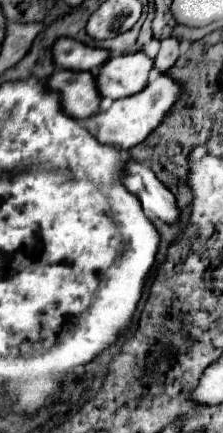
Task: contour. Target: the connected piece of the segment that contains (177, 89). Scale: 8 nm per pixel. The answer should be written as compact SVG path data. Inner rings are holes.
M161 74L157 80L149 82L147 88L141 90L139 94L115 100L109 110L97 112L95 116L91 116L87 120L87 128L99 142L119 144L123 150L129 150L129 148L141 144L155 130L155 126L159 126L159 122L163 122L167 110L171 110L171 106L177 104L179 94L183 94L183 86L179 86L179 82L175 82L175 78Z

